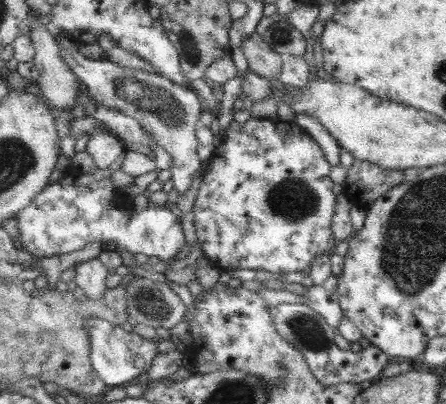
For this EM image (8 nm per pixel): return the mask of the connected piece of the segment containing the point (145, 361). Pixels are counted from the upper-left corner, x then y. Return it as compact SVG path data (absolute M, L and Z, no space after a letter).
M97 315L87 317L87 328L91 334L93 346L92 362L111 388L131 383L145 372L149 373L149 370L153 368L153 360L160 354L160 342L163 341L161 338L147 340L141 334L134 331L129 332L122 325L97 317Z

